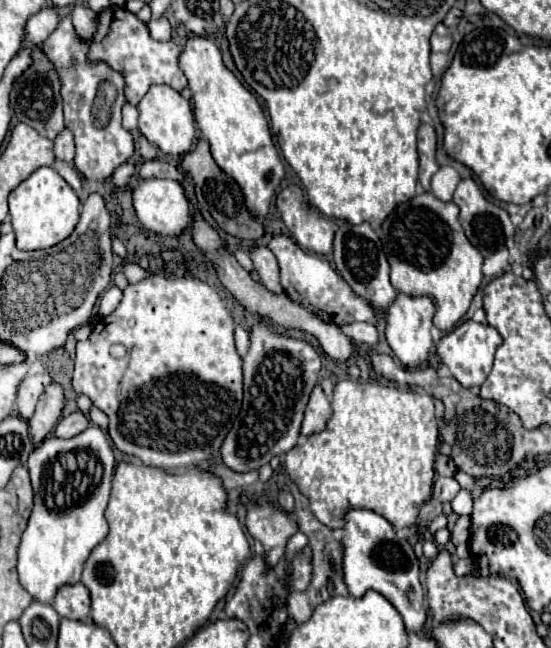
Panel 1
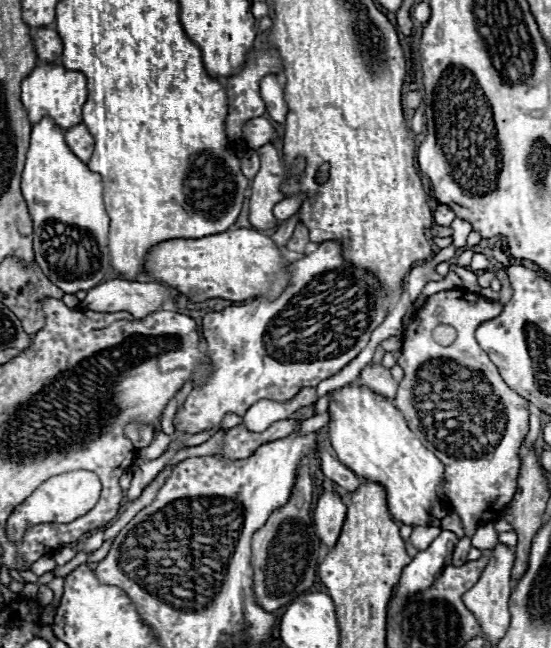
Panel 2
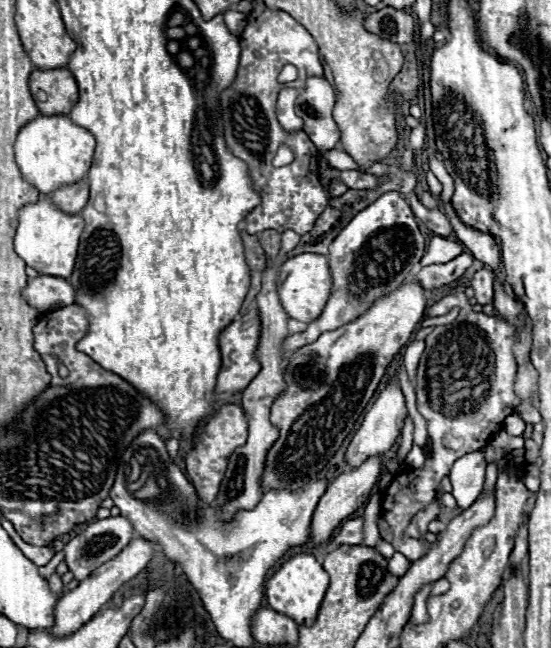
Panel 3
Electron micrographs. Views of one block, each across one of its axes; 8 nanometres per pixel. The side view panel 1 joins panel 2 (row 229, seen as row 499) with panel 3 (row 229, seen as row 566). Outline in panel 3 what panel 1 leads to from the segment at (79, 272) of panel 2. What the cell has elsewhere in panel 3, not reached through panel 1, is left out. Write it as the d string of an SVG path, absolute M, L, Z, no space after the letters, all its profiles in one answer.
M42 196L36 204L24 206L20 210L20 224L18 232L14 236L14 248L16 254L36 272L56 276L56 278L70 278L76 252L78 252L78 240L84 230L84 222L78 214L62 214L48 196Z

